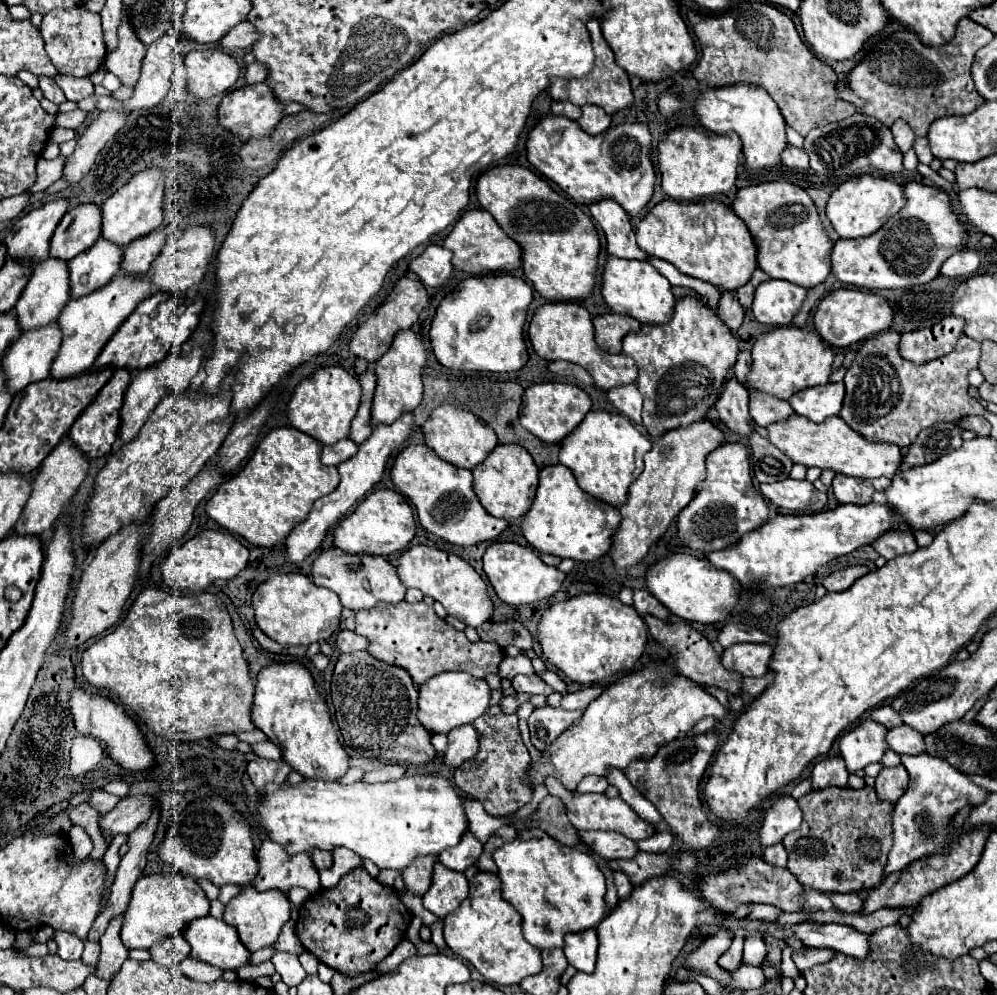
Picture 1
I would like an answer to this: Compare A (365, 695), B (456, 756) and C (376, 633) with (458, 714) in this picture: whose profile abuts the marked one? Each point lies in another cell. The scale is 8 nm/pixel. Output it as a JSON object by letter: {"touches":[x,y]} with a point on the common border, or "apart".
{"A":{"touches":[417,712]},"B":{"touches":[459,726]},"C":{"touches":[453,670]}}

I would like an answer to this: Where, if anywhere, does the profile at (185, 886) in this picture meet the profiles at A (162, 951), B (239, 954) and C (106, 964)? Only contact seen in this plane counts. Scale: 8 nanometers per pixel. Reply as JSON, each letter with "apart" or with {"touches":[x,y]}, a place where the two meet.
{"A":{"touches":[164,938]},"B":{"touches":[193,920]},"C":{"touches":[120,931]}}

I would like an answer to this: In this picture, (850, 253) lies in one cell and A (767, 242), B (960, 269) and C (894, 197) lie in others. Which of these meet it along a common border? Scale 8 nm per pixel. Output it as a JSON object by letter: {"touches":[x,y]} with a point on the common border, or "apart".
{"A":{"touches":[830,258]},"B":{"touches":[948,257]},"C":{"touches":[885,222]}}

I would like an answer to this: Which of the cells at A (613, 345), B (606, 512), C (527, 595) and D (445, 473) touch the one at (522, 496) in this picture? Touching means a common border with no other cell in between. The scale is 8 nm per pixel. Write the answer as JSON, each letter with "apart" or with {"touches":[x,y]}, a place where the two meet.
{"A":"apart","B":{"touches":[534,496]},"C":"apart","D":{"touches":[482,504]}}

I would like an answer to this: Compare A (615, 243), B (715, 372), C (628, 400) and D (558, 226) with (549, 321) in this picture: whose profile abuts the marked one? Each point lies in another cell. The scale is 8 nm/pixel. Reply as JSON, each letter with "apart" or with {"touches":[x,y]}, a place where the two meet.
{"A":"apart","B":{"touches":[635,363]},"C":{"touches":[621,384]},"D":{"touches":[564,301]}}

